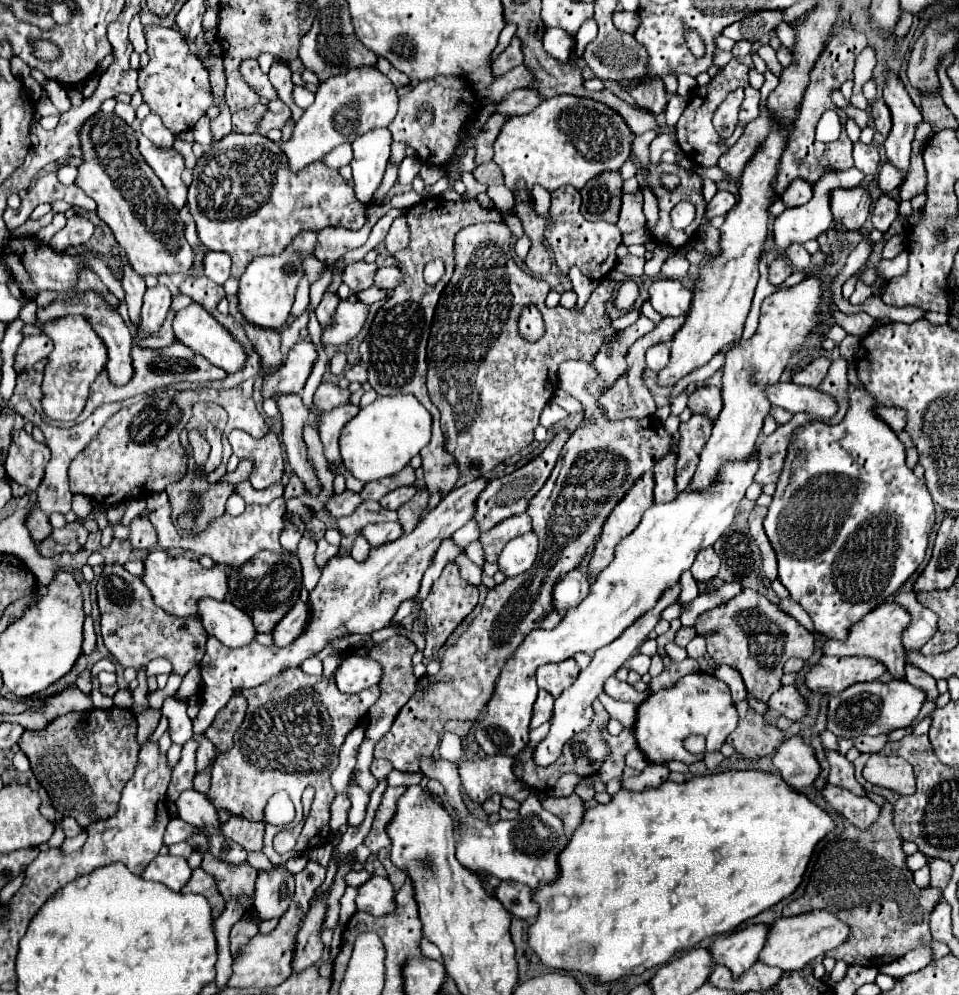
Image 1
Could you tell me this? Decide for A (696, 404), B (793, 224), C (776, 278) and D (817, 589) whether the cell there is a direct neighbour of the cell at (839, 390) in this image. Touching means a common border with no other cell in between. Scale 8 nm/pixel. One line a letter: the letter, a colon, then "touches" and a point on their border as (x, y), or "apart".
A: apart
B: apart
C: apart
D: touches (847, 395)

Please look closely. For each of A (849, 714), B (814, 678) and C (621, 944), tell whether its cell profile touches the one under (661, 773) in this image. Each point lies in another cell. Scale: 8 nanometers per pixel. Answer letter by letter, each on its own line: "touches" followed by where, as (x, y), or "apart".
A: apart
B: apart
C: touches (645, 789)

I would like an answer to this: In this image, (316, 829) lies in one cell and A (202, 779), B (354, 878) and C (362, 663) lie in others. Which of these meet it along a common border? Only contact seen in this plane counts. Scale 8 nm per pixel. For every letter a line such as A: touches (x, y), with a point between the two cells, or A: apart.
A: touches (209, 780)
B: apart
C: touches (336, 686)

